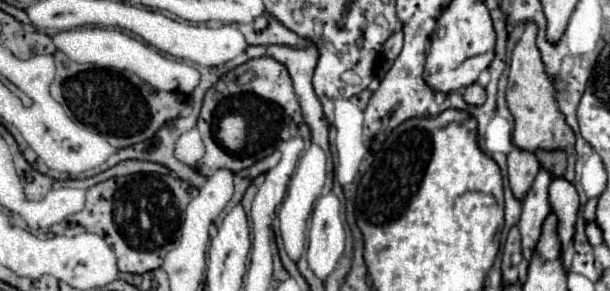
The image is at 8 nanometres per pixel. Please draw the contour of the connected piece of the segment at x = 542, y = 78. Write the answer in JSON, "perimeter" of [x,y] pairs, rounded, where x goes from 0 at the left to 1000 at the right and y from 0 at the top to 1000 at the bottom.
{"perimeter":[[[862,76],[859,117],[843,158],[839,213],[836,213],[836,254],[833,254],[833,309],[830,309],[830,351],[843,399],[843,495],[856,515],[882,515],[882,509],[918,509],[931,529],[931,577],[928,577],[928,619],[941,625],[941,564],[944,564],[944,460],[928,426],[925,392],[915,371],[911,351],[911,302],[908,268],[895,247],[885,172],[879,158],[879,117],[882,89],[879,76]]]}

